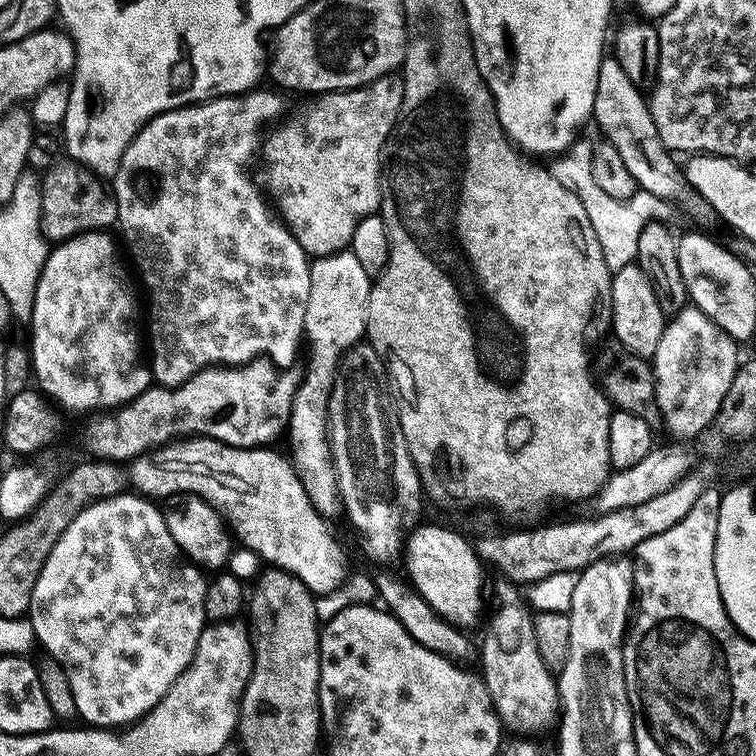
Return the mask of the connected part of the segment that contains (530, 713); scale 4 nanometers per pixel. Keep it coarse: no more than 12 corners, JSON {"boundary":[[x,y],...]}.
{"boundary":[[497,579],[478,644],[501,725],[544,732],[560,707],[521,589]]}

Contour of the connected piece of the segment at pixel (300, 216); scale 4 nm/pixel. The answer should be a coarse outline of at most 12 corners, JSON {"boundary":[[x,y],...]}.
{"boundary":[[404,77],[311,97],[262,144],[309,257],[379,213]]}

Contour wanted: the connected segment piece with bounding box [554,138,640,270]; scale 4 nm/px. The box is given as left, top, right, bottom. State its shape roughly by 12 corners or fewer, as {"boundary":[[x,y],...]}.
{"boundary":[[573,140],[554,165],[586,206],[606,266],[636,258],[640,224],[594,182],[592,144]]}

